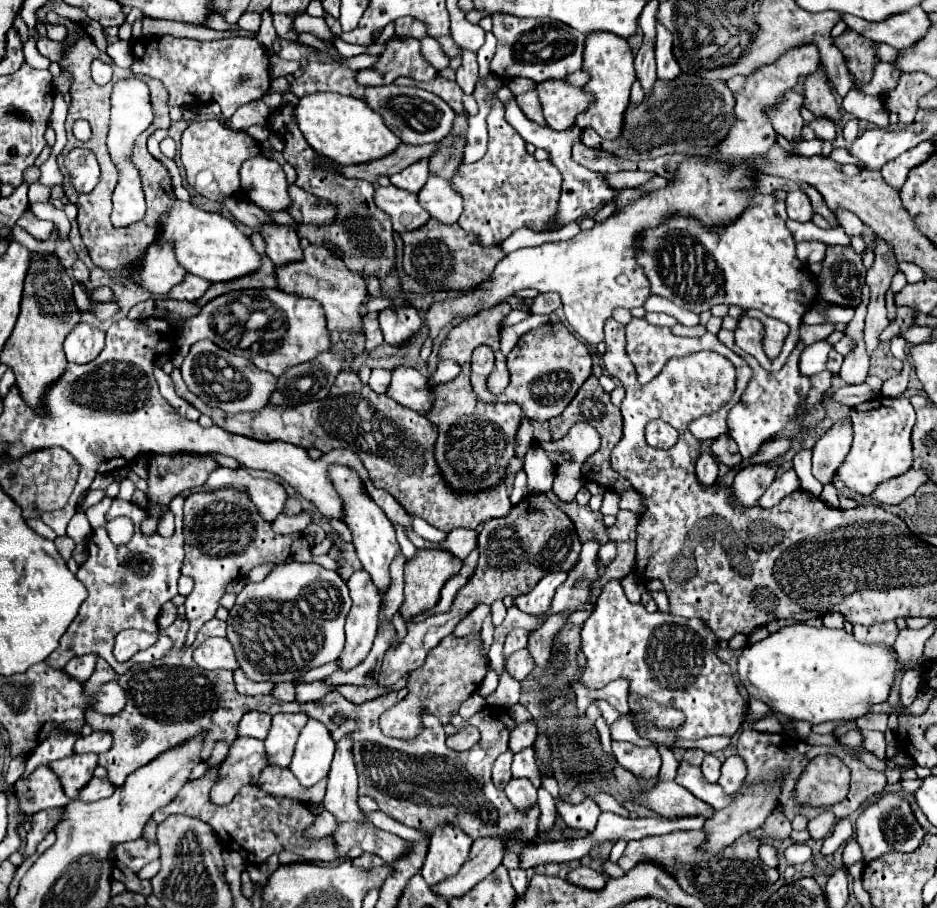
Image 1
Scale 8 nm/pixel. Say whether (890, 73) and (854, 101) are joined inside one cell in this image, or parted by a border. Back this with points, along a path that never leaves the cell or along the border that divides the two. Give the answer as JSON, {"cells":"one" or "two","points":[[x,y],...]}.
{"cells":"two","points":[[853,86],[858,87],[858,89],[866,93],[866,95],[880,97]]}

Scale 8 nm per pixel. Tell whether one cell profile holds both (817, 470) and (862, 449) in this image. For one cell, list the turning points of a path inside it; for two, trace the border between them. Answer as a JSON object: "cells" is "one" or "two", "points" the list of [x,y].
{"cells":"two","points":[[833,480],[836,469],[847,460],[853,445],[854,430],[850,417]]}

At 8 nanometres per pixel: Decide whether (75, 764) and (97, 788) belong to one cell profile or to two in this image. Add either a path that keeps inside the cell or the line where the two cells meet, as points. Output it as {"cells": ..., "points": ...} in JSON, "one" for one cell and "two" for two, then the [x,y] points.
{"cells":"two","points":[[76,800],[78,791],[83,789],[84,785],[87,785],[93,776]]}

